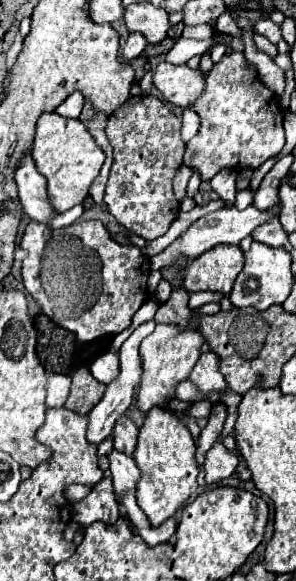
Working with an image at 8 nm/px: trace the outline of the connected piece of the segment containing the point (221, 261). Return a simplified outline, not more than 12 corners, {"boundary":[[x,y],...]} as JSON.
{"boundary":[[219,245],[185,269],[185,291],[229,295],[243,269],[237,245]]}

